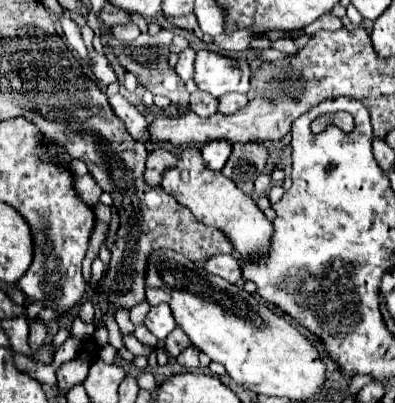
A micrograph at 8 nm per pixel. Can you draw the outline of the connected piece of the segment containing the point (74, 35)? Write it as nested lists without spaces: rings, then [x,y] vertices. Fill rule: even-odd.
[[[60,16],[58,20],[60,20],[62,32],[64,32],[68,44],[80,54],[80,58],[84,58],[84,60],[88,62],[88,50],[86,50],[84,42],[82,42],[82,36],[80,36],[80,28],[78,28],[78,24],[76,24],[72,18],[68,18],[68,16]]]

